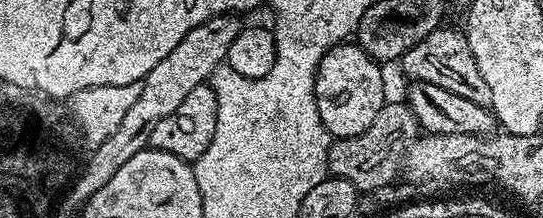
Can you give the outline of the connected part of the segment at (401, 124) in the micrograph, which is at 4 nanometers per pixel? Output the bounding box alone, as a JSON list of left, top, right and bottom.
[327,100,420,194]

